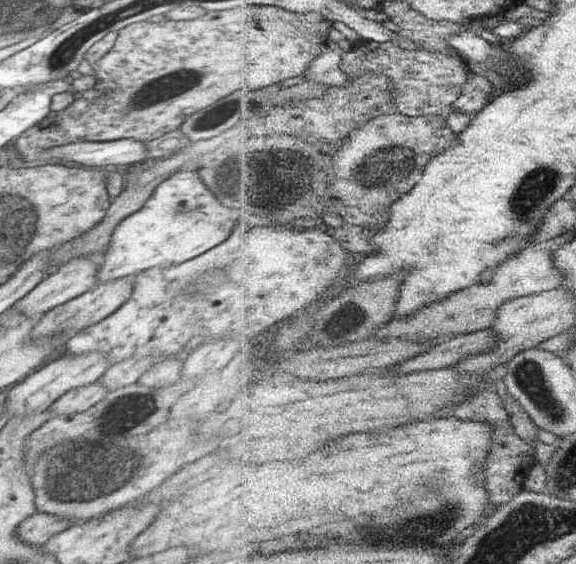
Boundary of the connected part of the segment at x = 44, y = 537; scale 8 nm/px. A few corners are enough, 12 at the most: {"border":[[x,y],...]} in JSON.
{"border":[[39,512],[19,525],[19,540],[42,545],[74,524],[70,517]]}

